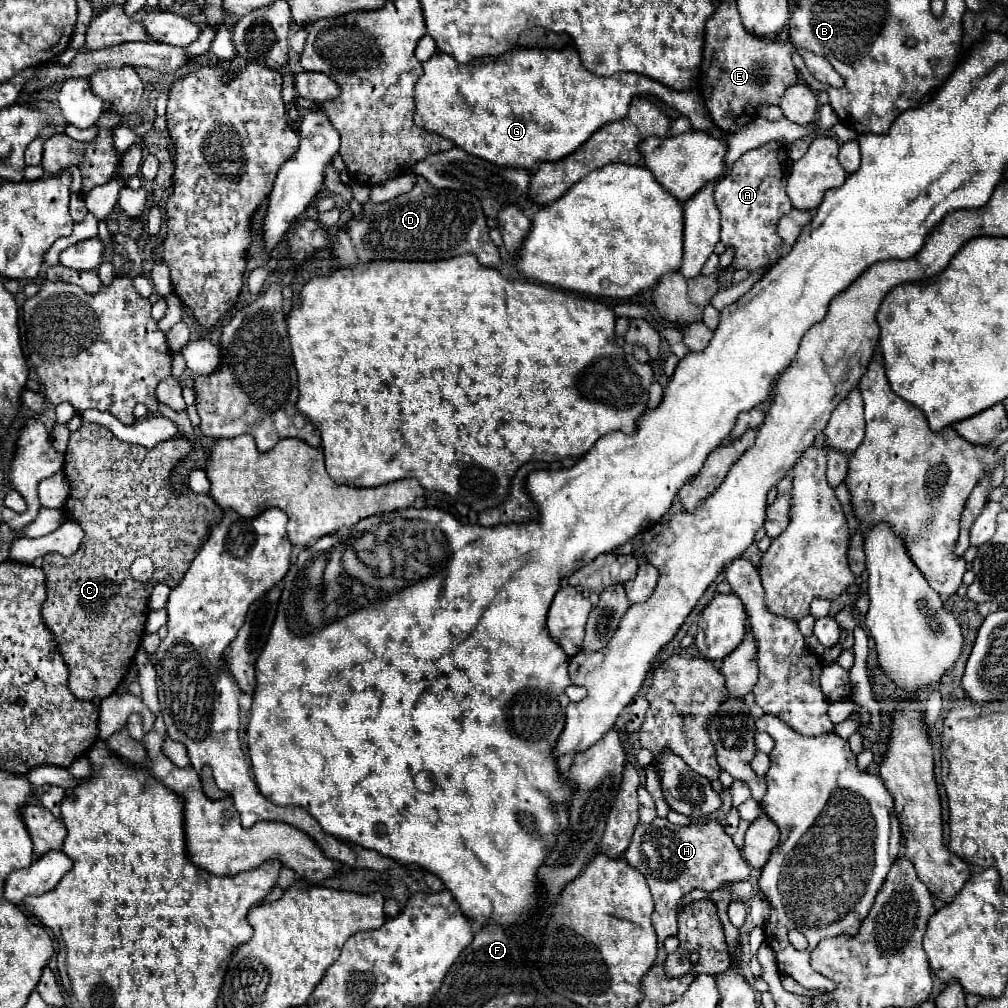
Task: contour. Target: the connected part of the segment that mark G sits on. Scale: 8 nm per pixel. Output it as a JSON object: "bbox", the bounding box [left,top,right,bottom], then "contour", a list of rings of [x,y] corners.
{"bbox":[414,46,714,170],"contour":[[[516,46],[506,54],[472,60],[468,64],[458,64],[450,54],[436,52],[422,66],[424,74],[418,78],[414,88],[414,124],[428,132],[446,136],[468,154],[494,162],[496,166],[534,170],[538,162],[554,162],[558,158],[564,158],[566,154],[574,152],[582,142],[586,142],[586,138],[590,138],[590,134],[598,126],[624,118],[630,100],[640,94],[654,94],[662,98],[668,106],[688,116],[696,130],[714,128],[714,122],[710,120],[708,108],[698,90],[674,92],[660,82],[638,74],[616,74],[612,78],[598,76],[582,66],[578,52],[570,46],[544,50]]]}

